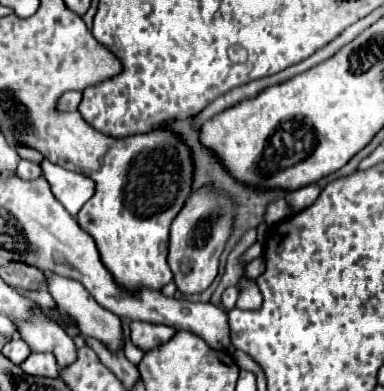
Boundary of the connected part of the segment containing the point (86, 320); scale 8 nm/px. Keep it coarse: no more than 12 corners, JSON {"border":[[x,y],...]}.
{"border":[[44,272],[56,306],[84,336],[124,346],[120,318],[78,280]]}

